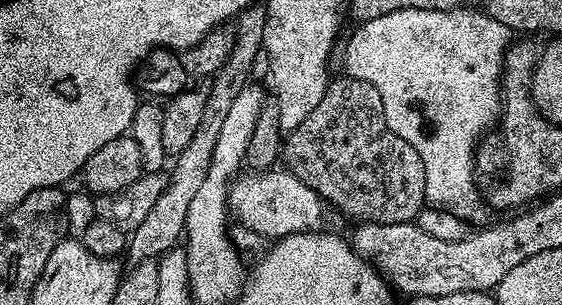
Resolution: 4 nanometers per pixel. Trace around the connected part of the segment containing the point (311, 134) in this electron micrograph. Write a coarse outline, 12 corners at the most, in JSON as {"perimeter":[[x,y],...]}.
{"perimeter":[[330,80],[283,161],[354,222],[407,225],[423,159],[371,83]]}

